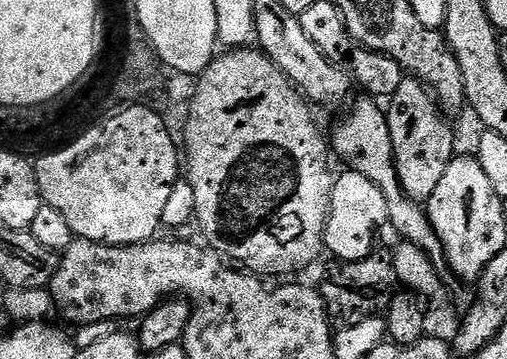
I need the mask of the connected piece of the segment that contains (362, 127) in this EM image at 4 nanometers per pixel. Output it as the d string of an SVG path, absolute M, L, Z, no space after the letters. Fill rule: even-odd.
M376 101L357 102L349 110L349 115L338 124L331 134L331 150L346 163L348 169L359 172L371 180L383 192L383 200L387 200L387 212L389 213L389 226L397 229L398 239L410 242L418 246L427 257L433 261L433 265L441 268L446 265L445 253L441 247L439 236L431 224L428 213L418 203L413 202L403 192L399 184L397 169L393 166L393 145L391 144L391 128L386 111L381 110Z

